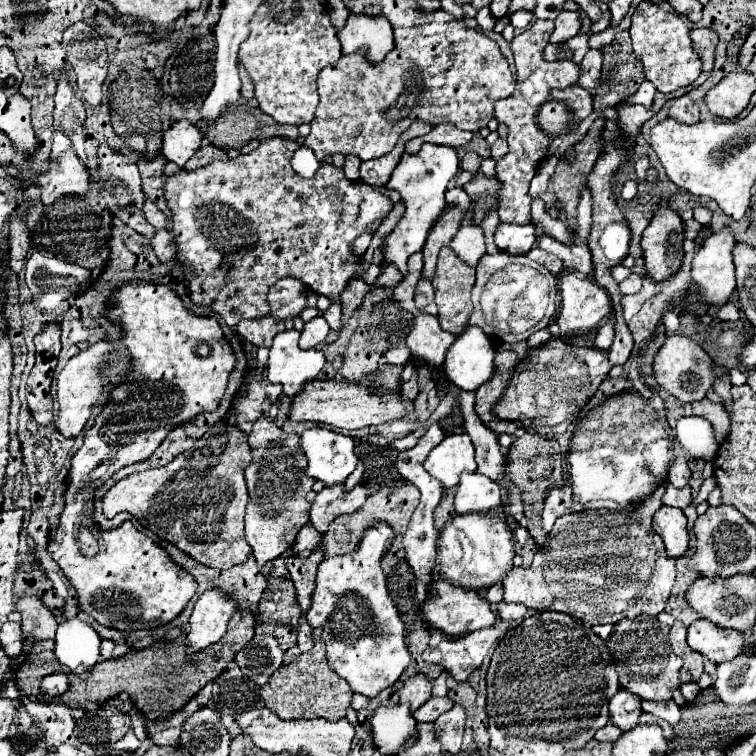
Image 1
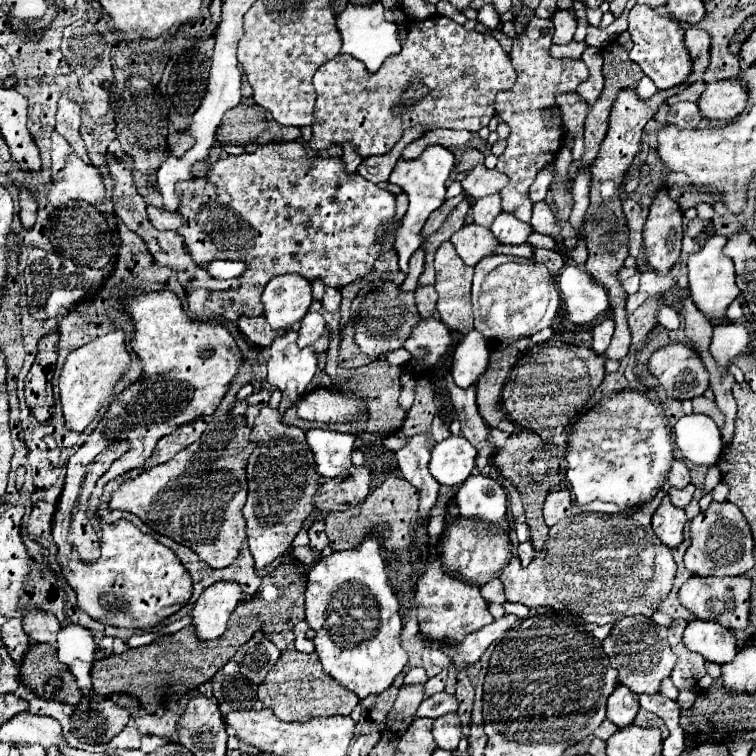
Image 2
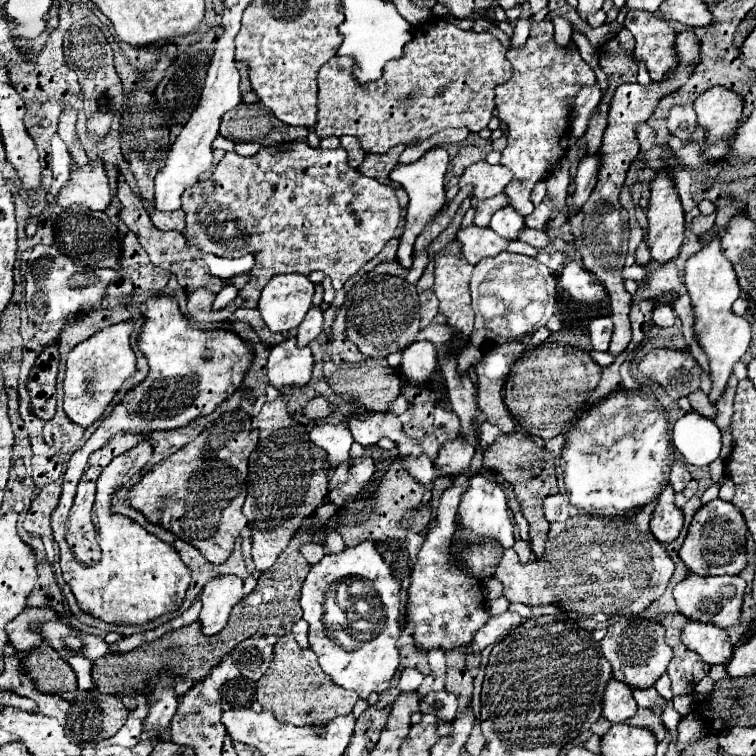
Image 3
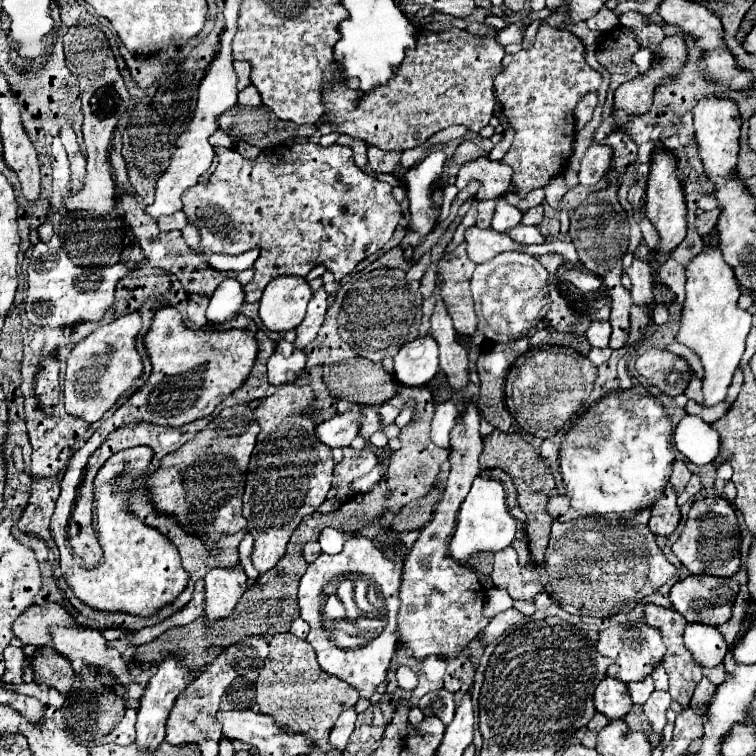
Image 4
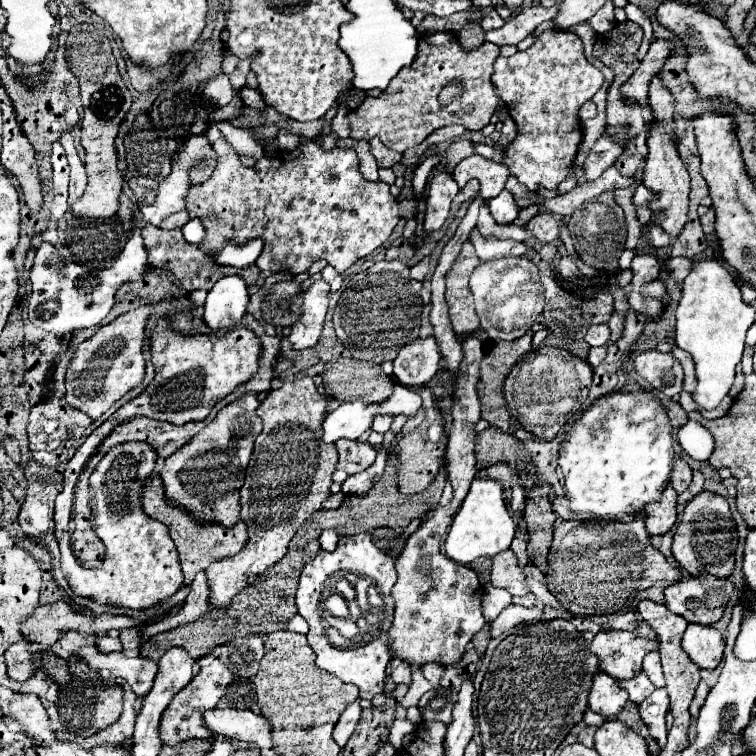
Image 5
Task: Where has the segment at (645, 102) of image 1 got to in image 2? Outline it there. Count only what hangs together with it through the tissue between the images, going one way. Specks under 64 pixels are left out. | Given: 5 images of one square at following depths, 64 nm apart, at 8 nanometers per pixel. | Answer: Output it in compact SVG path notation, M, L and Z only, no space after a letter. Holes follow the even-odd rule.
M643 77L640 80L636 90L641 100L647 100L658 91L652 80L648 77Z

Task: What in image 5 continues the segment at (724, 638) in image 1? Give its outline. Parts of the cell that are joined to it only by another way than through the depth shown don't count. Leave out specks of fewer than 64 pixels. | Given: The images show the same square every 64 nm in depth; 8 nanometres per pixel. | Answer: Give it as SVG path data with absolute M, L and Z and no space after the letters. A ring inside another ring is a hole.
M690 624L682 638L682 648L690 656L690 660L702 670L714 670L724 652L724 638L712 626Z

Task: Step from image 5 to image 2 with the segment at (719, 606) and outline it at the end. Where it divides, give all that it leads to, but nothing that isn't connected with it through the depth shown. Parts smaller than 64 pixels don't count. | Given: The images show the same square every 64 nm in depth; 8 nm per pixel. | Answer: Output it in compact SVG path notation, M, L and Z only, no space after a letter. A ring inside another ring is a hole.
M692 576L688 578L680 590L678 600L680 604L694 614L698 620L712 620L724 628L738 628L744 630L748 626L748 596L750 596L752 580L746 576L726 576L726 578L702 578Z

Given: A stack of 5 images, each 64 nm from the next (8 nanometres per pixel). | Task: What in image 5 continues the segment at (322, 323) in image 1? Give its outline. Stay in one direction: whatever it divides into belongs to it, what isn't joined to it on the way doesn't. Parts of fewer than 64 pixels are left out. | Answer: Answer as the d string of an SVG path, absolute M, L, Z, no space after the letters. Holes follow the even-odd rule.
M316 280L308 290L300 292L296 300L292 300L292 314L296 322L292 324L292 332L288 336L294 350L314 348L320 340L324 316L328 310L328 294L330 286L326 280Z

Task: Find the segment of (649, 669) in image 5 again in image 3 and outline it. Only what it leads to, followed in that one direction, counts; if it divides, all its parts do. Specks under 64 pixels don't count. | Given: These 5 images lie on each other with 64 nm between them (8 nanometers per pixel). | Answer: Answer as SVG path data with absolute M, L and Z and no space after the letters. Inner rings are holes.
M662 674L662 676L660 676L658 680L656 680L654 688L658 690L658 694L660 694L660 696L664 696L666 700L672 700L672 690L670 690L670 678L668 678L666 674Z

